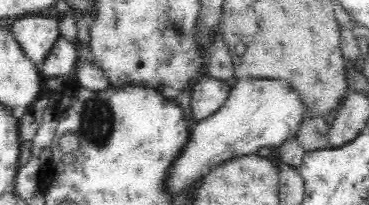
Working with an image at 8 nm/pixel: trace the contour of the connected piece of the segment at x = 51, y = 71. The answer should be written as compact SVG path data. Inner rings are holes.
M59 36L49 51L40 72L45 77L69 76L77 61L76 49L63 36Z

